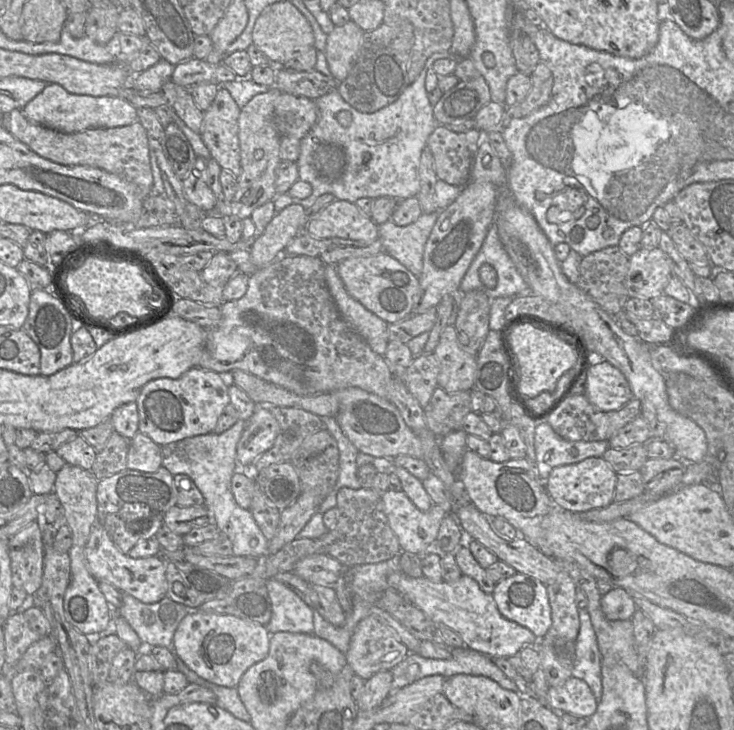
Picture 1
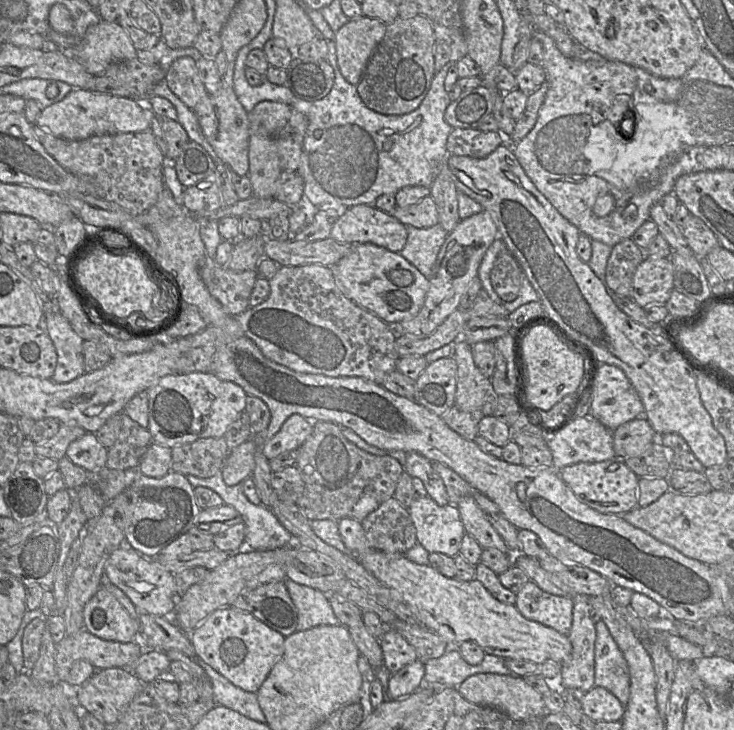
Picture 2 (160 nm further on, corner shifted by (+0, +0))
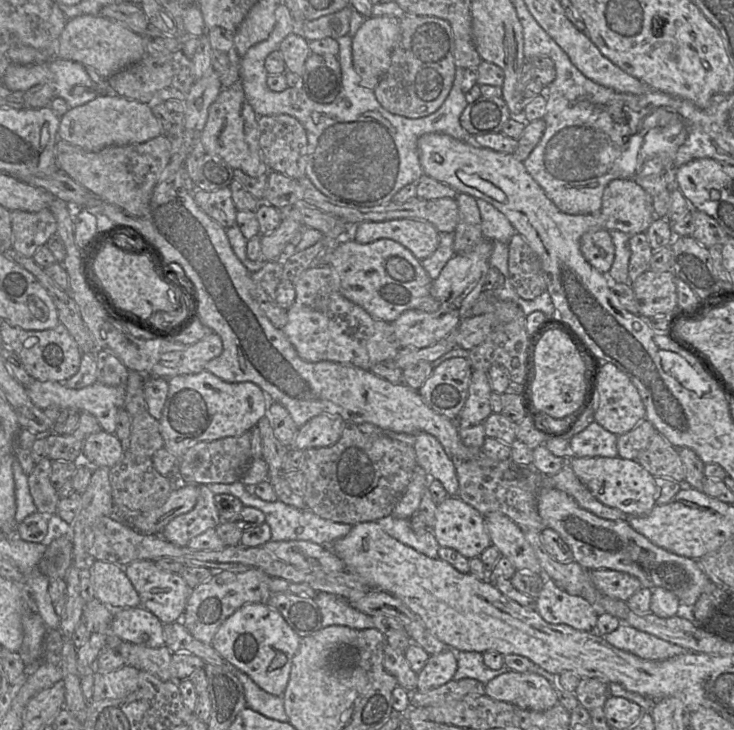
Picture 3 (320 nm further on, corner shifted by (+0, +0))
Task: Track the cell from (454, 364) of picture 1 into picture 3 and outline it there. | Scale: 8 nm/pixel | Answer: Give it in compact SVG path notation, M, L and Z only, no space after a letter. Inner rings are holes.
M473 370L468 397L457 419L458 429L482 424L485 421L492 413L489 403L491 392L487 373Z

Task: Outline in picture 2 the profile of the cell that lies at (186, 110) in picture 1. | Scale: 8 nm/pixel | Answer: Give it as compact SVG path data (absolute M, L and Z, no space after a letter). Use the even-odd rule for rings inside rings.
M189 56L173 62L166 72L165 81L169 89L192 110L208 95L201 80L197 62Z

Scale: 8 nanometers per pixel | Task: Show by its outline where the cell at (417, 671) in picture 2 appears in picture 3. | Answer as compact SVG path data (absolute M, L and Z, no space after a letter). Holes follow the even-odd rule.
M453 649L440 652L438 654L430 655L427 664L418 673L418 681L416 691L426 692L442 686L447 682L453 680L453 676L457 670L456 651Z

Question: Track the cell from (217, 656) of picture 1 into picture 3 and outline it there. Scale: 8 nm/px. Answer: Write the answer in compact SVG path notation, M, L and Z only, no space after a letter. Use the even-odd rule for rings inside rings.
M258 602L246 604L228 617L214 635L211 646L223 658L246 673L261 689L272 695L283 696L300 641L301 637L288 625L278 610L264 602Z

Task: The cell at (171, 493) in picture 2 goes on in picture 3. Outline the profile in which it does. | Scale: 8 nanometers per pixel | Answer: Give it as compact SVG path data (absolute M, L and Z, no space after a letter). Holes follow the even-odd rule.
M197 485L198 499L195 507L171 520L160 532L166 541L179 546L187 546L194 537L208 529L215 529L220 523L215 504L215 494L207 485Z

